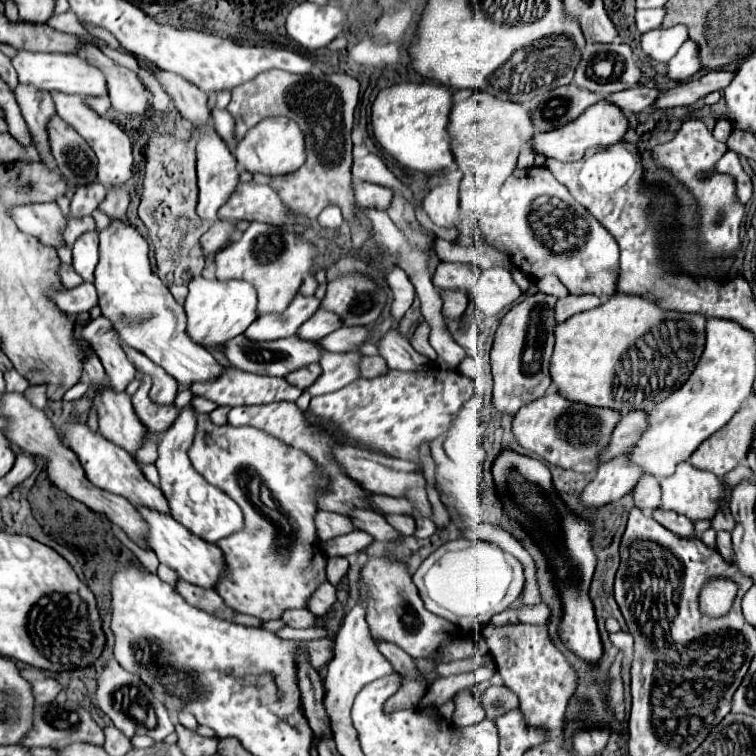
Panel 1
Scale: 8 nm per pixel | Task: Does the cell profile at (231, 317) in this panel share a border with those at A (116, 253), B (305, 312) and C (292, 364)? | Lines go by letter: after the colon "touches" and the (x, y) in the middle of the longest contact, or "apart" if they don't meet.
A: touches (186, 326)
B: touches (249, 325)
C: touches (232, 338)

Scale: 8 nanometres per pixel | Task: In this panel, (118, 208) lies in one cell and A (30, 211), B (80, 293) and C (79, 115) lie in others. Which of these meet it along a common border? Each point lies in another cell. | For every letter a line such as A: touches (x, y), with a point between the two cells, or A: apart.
A: apart
B: apart
C: touches (117, 186)

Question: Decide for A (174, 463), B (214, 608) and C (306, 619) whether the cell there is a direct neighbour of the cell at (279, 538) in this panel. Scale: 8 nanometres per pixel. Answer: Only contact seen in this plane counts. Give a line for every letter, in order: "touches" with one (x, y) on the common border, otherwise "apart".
A: touches (213, 484)
B: touches (235, 610)
C: touches (292, 608)

